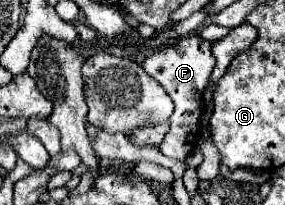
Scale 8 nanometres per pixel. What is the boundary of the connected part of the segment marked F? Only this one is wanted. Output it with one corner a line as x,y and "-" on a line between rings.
188,35
188,37
180,39
180,43
164,47
164,49
156,51
154,55
146,57
146,61
142,63
144,71
150,77
154,77
166,89
170,99
174,101
174,113
170,117
170,131
162,143
162,153
166,157
184,161
196,149
196,141
200,135
200,117
204,113
202,93
208,85
210,71
216,65
214,55
210,53
210,47
212,47
212,43
202,41
198,35

